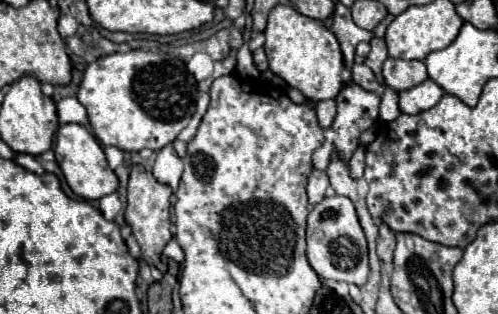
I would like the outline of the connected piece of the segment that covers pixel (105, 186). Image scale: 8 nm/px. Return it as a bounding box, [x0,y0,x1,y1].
[55,124,119,200]

